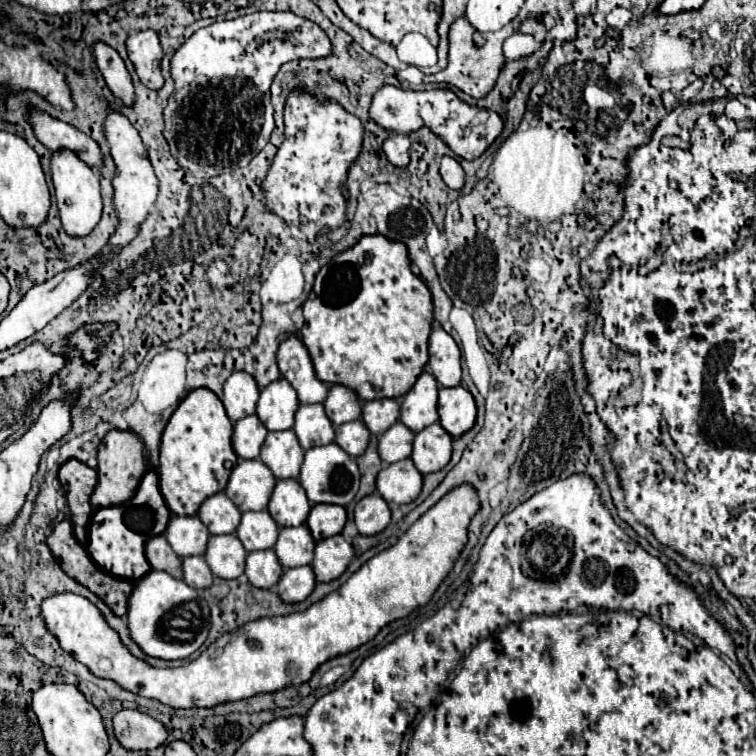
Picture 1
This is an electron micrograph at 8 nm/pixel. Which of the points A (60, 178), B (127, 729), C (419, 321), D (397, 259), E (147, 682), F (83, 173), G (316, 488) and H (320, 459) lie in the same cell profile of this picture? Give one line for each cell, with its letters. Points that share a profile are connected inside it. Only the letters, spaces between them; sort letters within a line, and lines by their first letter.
A F
B
C D
E
G H

